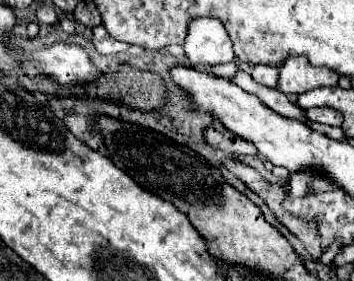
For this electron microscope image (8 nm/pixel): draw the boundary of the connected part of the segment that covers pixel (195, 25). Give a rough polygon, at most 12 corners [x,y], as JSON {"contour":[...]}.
{"contour":[[193,18],[183,48],[197,68],[235,60],[217,18]]}

